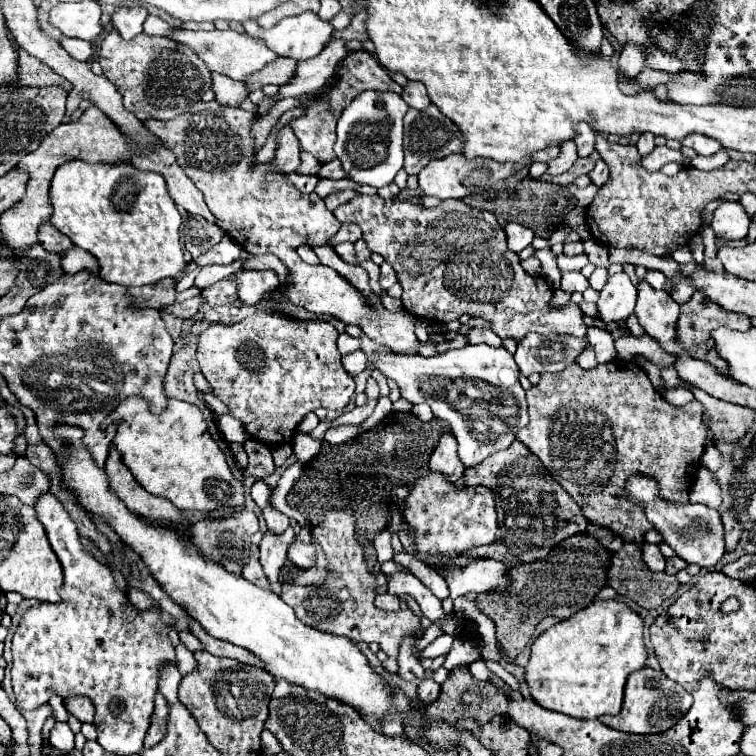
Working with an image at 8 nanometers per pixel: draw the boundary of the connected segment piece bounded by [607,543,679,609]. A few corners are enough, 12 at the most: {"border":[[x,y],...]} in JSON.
{"border":[[635,543],[613,553],[607,585],[645,609],[679,589],[677,577],[653,573]]}

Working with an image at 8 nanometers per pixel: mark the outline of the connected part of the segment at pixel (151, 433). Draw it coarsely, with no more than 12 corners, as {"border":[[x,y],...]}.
{"border":[[119,403],[103,429],[181,511],[243,505],[197,405]]}

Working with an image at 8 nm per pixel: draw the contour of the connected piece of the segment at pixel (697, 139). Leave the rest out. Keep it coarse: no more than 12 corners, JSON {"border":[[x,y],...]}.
{"border":[[689,133],[681,141],[683,147],[697,155],[713,155],[721,143],[701,135]]}

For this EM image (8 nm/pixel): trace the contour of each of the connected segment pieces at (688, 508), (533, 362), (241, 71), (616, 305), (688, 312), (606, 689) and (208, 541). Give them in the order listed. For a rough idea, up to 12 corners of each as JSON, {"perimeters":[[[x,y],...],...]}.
{"perimeters":[[[633,475],[627,495],[687,563],[711,569],[723,525],[707,505],[671,505],[655,479]],[[529,333],[515,353],[521,375],[575,363],[587,339]],[[177,29],[209,71],[235,81],[277,55],[247,33]],[[625,271],[609,275],[599,291],[597,317],[625,321],[637,289]],[[701,291],[681,305],[677,325],[681,347],[691,357],[727,375],[727,363],[711,345],[721,325],[751,327],[709,301]],[[595,601],[533,641],[537,705],[621,711],[643,619]],[[253,511],[203,519],[191,537],[203,555],[241,575],[259,531]]]}

